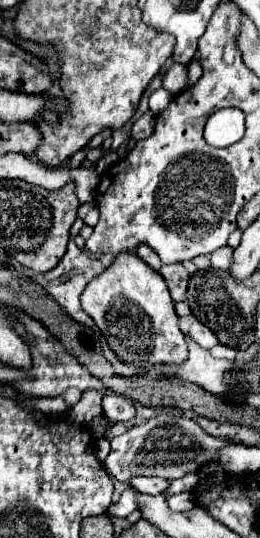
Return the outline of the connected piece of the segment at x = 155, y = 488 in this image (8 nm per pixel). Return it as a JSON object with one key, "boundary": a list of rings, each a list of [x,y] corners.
{"boundary":[[[134,477],[130,485],[140,493],[148,493],[148,495],[160,495],[166,489],[166,481],[160,477]]]}

